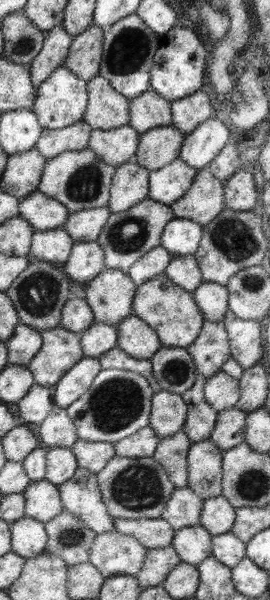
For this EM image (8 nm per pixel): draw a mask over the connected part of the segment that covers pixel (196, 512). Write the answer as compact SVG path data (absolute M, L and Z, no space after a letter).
M174 488L161 511L164 519L173 531L181 527L194 526L199 523L202 500L189 488Z

